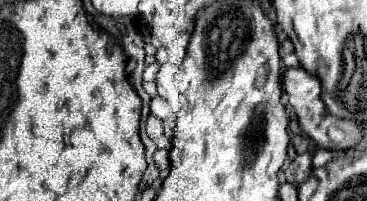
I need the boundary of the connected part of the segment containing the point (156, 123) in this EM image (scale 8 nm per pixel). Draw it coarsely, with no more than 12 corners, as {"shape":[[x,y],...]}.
{"shape":[[157,117],[147,119],[147,135],[157,141],[163,135],[163,123]]}

